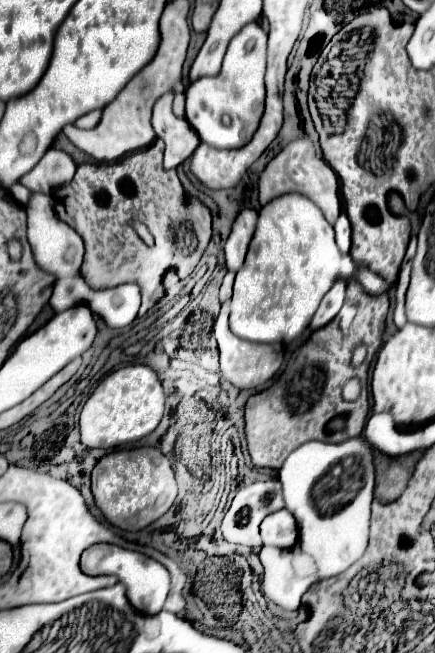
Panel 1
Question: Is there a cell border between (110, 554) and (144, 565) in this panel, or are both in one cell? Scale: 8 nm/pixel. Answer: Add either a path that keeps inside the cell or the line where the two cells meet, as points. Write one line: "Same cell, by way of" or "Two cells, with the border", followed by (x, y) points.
Same cell, by way of (127, 562)

